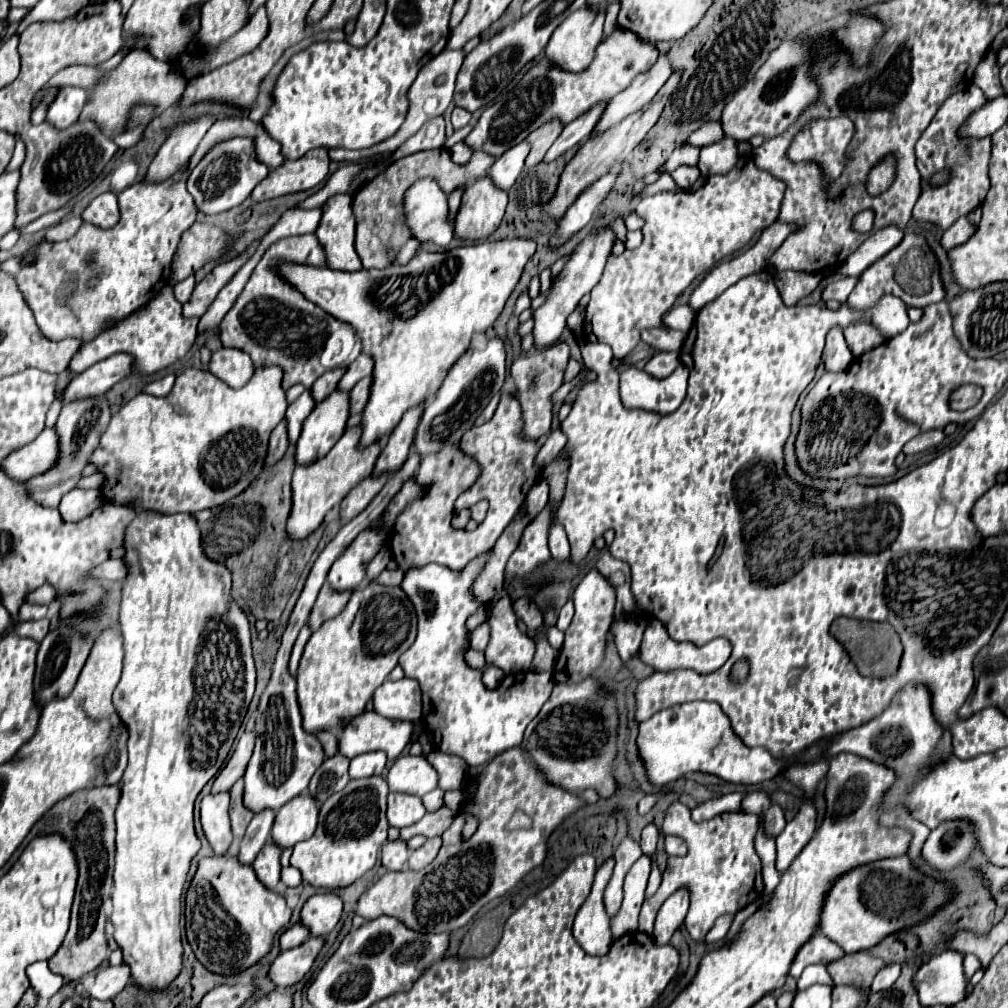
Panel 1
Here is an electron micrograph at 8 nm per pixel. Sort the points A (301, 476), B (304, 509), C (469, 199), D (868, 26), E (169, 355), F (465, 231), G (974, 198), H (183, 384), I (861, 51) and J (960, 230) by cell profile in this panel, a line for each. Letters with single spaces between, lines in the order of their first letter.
A B
C F
D I
E
G
H
J

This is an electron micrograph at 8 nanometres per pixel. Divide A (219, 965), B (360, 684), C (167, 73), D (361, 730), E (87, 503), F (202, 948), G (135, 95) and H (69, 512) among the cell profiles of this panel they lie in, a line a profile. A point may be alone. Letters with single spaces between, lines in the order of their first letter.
A F
B
C G
D
E H

